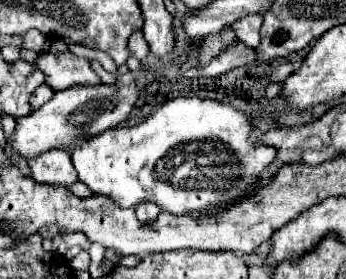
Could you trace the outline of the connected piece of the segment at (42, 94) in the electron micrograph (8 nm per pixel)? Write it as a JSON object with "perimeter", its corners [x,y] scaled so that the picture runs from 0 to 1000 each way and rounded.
{"perimeter":[[[121,301],[121,308],[110,308],[110,315],[98,323],[98,337],[87,344],[87,380],[104,394],[104,387],[116,387],[121,373],[133,373],[150,344],[156,344],[150,315],[139,315],[133,301]]]}

